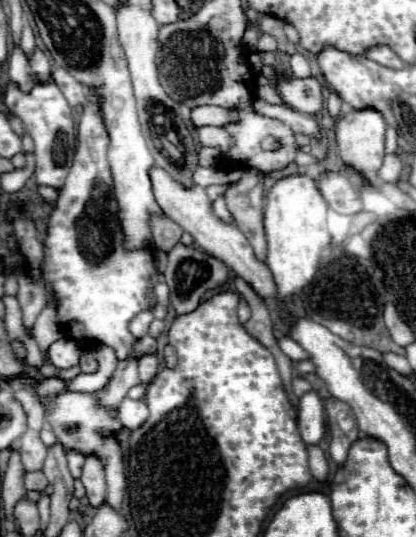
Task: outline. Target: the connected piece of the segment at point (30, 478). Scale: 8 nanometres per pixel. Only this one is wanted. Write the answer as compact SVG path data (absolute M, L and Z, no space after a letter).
M35 471L35 473L27 473L25 475L25 487L27 489L37 489L37 491L43 491L47 487L47 477L41 473L41 471Z

